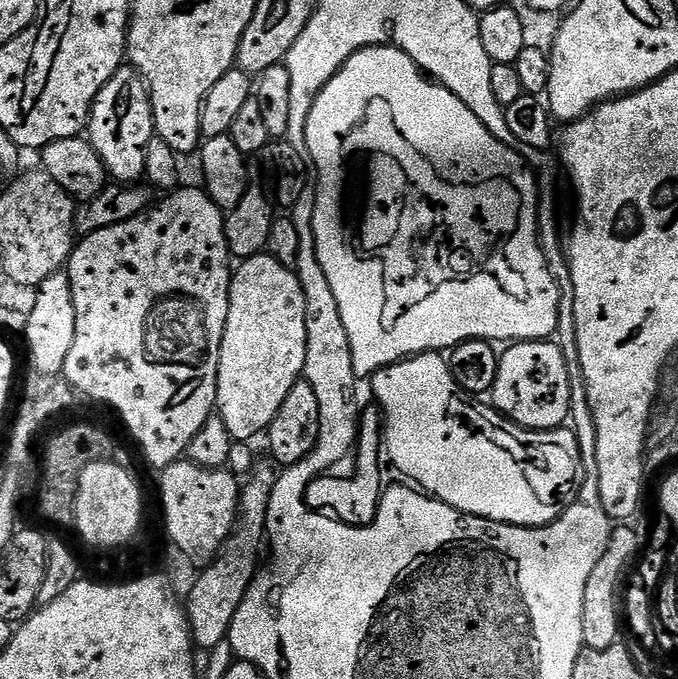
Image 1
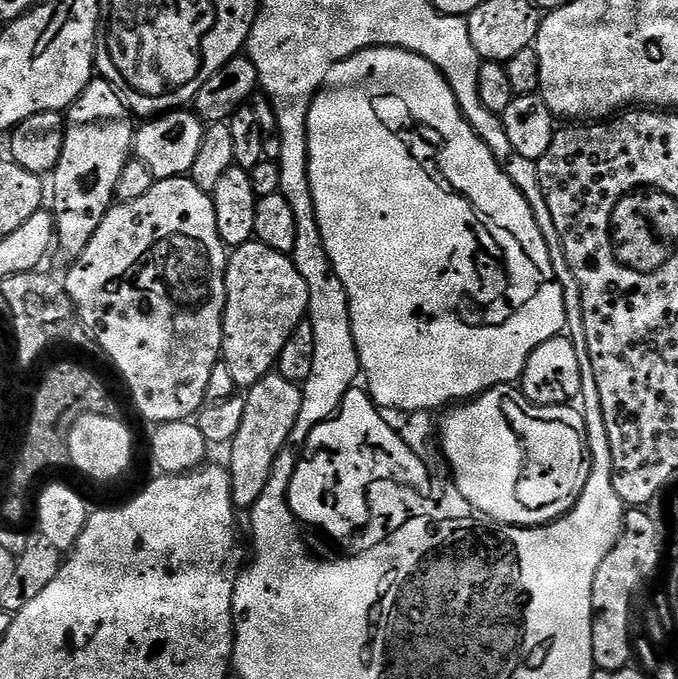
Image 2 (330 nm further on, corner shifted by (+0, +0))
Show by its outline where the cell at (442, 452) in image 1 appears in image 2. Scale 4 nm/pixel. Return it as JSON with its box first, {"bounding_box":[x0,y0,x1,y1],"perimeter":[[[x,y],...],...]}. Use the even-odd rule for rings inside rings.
{"bounding_box":[444,386,592,527],"perimeter":[[[501,386],[491,388],[489,392],[484,392],[481,396],[467,401],[463,406],[457,407],[455,411],[450,410],[447,415],[447,424],[444,424],[444,436],[448,445],[447,457],[452,464],[452,479],[455,480],[457,488],[463,489],[463,495],[470,506],[485,514],[493,523],[508,524],[512,527],[540,527],[541,524],[552,523],[553,520],[566,515],[576,505],[582,490],[587,485],[587,480],[591,477],[592,464],[592,452],[588,449],[585,421],[583,415],[577,409],[575,412],[574,409],[575,407],[572,406],[544,408],[540,404],[532,404],[528,400],[518,398],[515,387]]]}

